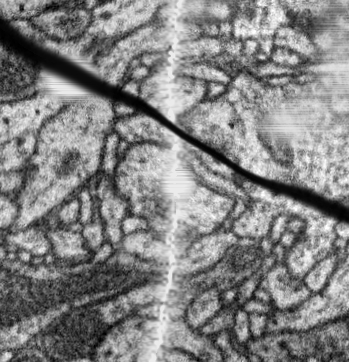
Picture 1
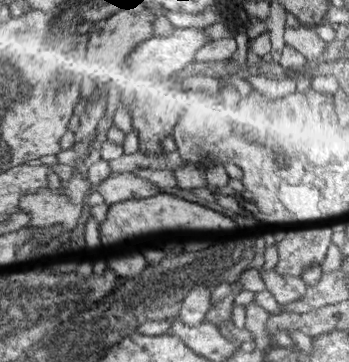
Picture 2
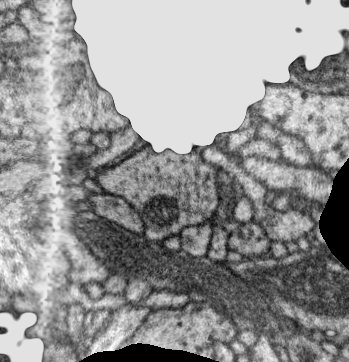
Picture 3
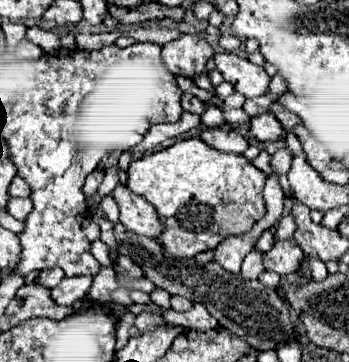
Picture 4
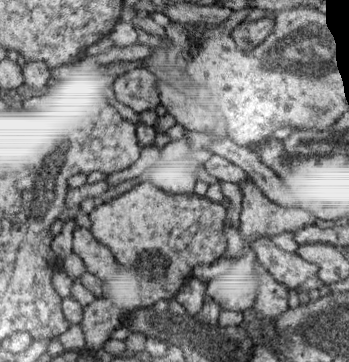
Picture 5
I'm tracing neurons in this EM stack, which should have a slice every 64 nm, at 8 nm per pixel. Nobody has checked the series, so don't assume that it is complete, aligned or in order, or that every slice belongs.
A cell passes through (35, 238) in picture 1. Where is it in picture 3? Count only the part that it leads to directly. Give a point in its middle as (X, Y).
(288, 227)

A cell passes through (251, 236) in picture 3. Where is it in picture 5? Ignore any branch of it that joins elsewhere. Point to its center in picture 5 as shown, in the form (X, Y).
(240, 297)

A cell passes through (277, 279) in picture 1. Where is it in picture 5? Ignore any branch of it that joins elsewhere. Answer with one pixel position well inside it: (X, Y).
(31, 356)

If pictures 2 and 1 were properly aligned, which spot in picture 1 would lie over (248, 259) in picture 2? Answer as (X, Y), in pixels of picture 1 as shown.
(251, 269)

